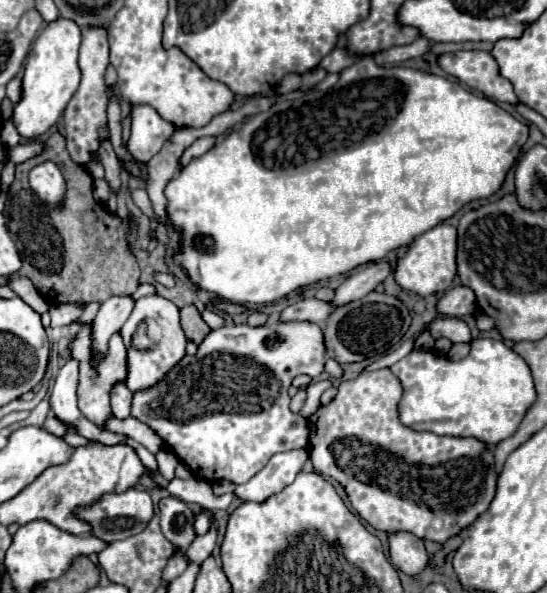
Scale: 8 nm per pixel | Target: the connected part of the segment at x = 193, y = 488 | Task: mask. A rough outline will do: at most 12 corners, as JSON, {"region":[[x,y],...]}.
{"region":[[191,476],[173,478],[169,494],[215,512],[227,510],[233,494],[215,496],[211,484]]}

